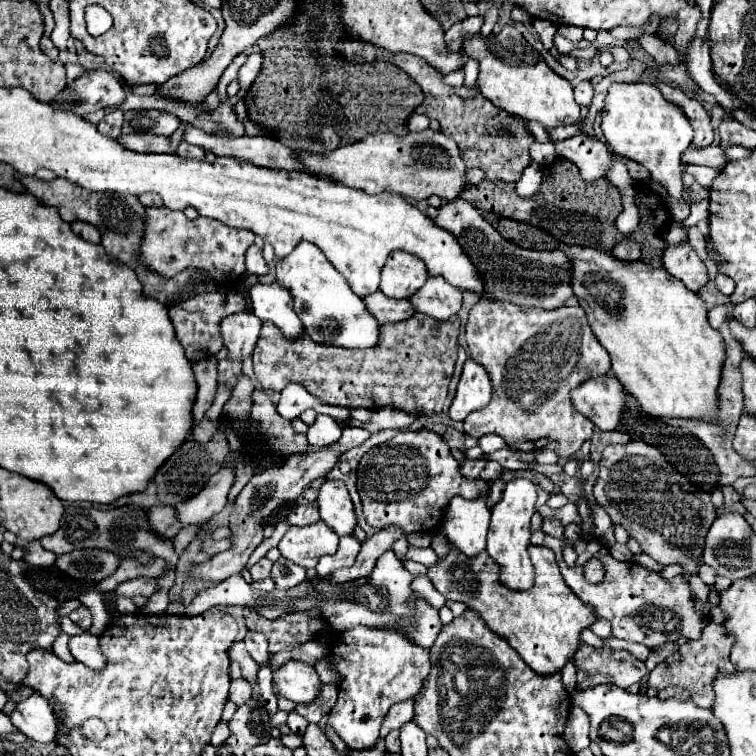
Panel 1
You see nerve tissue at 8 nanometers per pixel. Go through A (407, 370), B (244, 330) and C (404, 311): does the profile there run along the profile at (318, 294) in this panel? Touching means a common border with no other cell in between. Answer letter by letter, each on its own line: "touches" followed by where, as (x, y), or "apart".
A: touches (340, 346)
B: apart
C: touches (369, 311)

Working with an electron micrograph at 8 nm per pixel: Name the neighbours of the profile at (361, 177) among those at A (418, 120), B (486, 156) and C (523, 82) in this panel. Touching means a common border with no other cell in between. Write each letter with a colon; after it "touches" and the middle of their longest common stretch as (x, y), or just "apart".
A: touches (418, 130)
B: touches (455, 146)
C: apart

